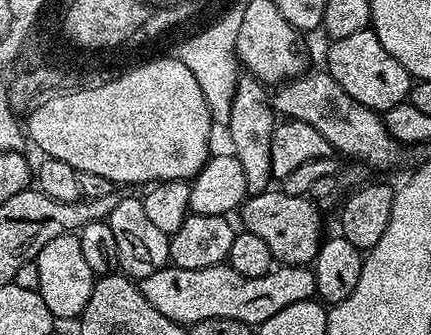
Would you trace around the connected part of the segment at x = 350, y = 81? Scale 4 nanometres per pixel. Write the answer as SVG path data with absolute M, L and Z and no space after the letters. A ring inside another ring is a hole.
M372 27L359 30L359 34L347 34L347 38L339 38L328 45L329 53L325 56L324 67L329 76L355 98L363 106L382 114L397 104L408 101L411 87L409 71L387 50L383 50L383 42L373 32Z

